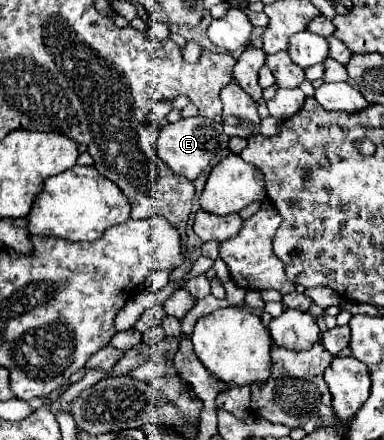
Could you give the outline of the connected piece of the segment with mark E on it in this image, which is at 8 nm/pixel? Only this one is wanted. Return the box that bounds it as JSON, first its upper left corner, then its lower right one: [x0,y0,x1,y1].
[158,116,230,180]

